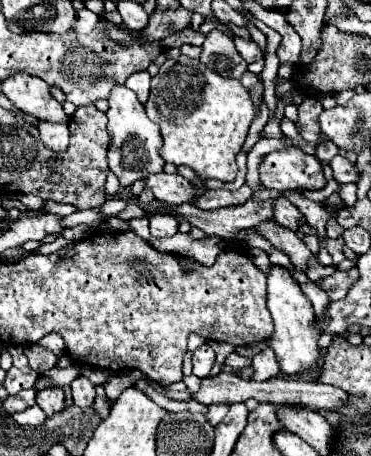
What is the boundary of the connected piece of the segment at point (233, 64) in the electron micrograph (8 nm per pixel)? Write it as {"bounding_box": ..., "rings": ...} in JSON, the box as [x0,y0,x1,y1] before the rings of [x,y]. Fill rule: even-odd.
{"bounding_box":[199,30,247,80],"rings":[[[213,30],[207,34],[199,60],[207,68],[211,68],[213,72],[217,72],[219,76],[225,76],[225,78],[239,80],[247,72],[247,62],[239,56],[233,40],[219,30]]]}

